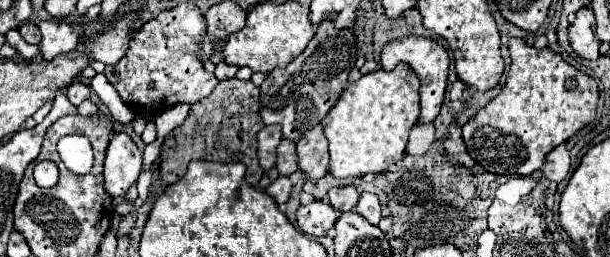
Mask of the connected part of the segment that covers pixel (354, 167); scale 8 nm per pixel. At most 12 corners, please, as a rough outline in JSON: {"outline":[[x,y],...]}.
{"outline":[[408,64],[346,86],[324,120],[332,176],[402,160],[420,116]]}

